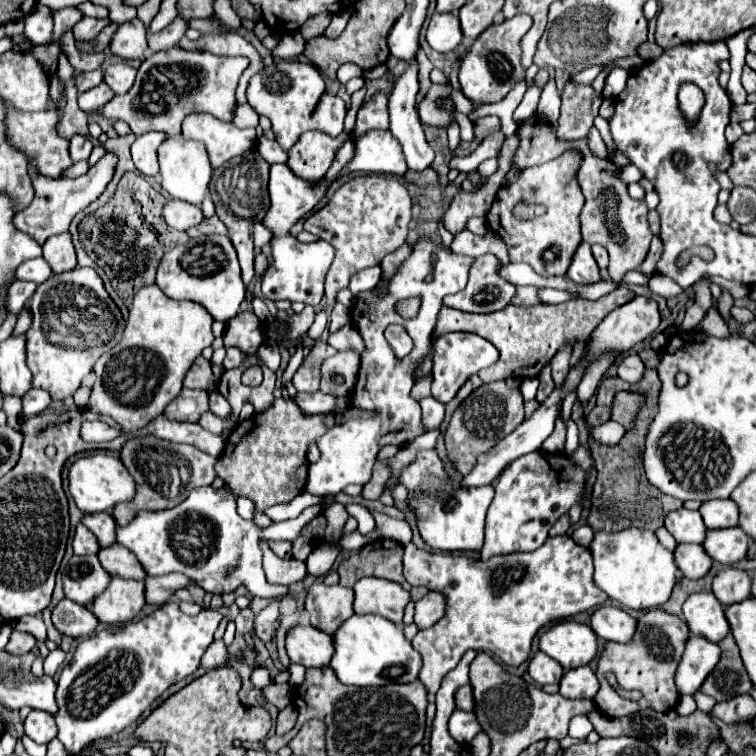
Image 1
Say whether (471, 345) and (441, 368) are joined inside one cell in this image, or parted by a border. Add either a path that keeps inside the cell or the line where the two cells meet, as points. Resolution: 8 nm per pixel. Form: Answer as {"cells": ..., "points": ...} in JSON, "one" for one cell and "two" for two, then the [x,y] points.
{"cells":"one","points":[[454,360]]}

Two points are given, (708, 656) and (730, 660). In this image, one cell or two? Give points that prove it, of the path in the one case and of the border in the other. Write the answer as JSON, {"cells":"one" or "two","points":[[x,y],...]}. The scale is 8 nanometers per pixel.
{"cells":"two","points":[[699,691],[703,681],[710,674],[711,669],[714,669],[715,665],[719,662],[721,648],[717,643]]}

